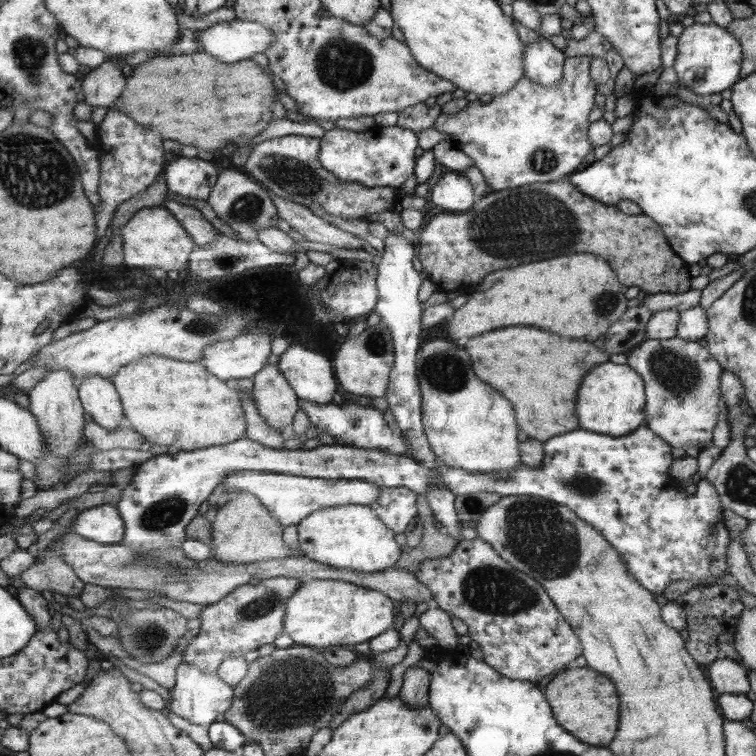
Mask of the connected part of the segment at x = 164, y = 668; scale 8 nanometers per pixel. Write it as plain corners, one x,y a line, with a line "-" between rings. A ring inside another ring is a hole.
188,633
181,639
181,644
174,649
174,652
162,662
150,664
136,664
136,670
150,678
154,679
160,686
170,690
176,682
177,666
183,661
183,650
187,648
187,644
196,638
196,635

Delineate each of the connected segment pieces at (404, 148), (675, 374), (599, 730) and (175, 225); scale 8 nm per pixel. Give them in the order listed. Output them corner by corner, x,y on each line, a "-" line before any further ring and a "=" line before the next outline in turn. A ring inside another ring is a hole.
374,125
364,131
347,129
328,130
321,138
321,165
341,182
356,182
370,188
390,186
399,188
410,178
415,169
415,150
418,137
414,131
401,126
=
678,335
662,340
647,338
627,357
626,365
641,374
645,380
645,395
648,400
645,401
644,426
650,428
654,434
660,435
678,452
683,453
691,446
697,446
701,450
710,447
712,433
720,414
721,374
724,371
718,360
708,352
707,347
700,345
699,341
683,339
=
567,668
546,685
545,694
550,698
550,706
554,706
554,714
558,714
558,722
570,734
578,734
582,742
594,742
594,746
608,746
612,742
618,726
618,694
606,676
591,668
=
166,207
140,209
121,228
123,262
128,266
184,270
193,250
197,247
192,235

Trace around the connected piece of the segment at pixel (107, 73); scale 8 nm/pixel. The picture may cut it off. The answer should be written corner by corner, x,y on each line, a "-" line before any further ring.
107,58
100,66
93,68
82,83
85,103
93,106
106,106
112,109
118,97
125,90
126,77
118,66
118,60

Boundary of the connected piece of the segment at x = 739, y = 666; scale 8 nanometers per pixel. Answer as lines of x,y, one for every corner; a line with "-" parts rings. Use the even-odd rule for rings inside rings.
722,656
706,667
709,681
715,686
719,694
746,695
752,689
752,682
748,675
748,667
742,662

